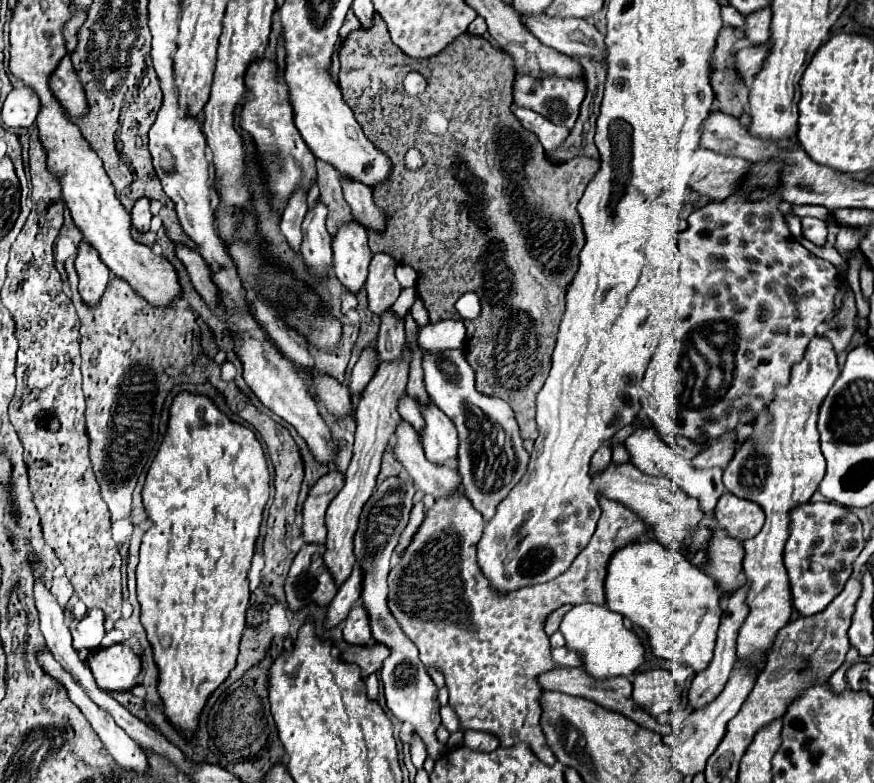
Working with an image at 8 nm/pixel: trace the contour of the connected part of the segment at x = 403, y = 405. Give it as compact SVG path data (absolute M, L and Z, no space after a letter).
M411 397L401 399L401 403L399 403L399 415L401 415L403 419L407 419L407 421L415 427L417 433L421 431L421 427L423 427L423 419L421 419L421 413L419 413L417 403L415 403Z

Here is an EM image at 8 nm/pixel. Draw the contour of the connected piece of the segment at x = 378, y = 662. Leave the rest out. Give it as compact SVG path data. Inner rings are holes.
M373 643L367 647L351 645L345 653L341 653L341 659L349 661L349 663L357 663L361 667L363 677L367 677L383 667L383 661L387 659L387 655L391 655L391 653L387 647L383 647L383 643Z

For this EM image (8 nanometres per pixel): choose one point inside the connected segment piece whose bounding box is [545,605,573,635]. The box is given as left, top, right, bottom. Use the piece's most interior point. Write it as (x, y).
(552, 624)

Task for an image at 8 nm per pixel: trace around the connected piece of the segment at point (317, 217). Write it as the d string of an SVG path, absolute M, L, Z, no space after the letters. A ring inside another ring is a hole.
M317 199L315 207L307 211L303 225L301 225L303 259L307 267L319 275L325 275L329 271L329 265L333 263L331 235L325 229L325 219L327 219L327 207L321 199Z

